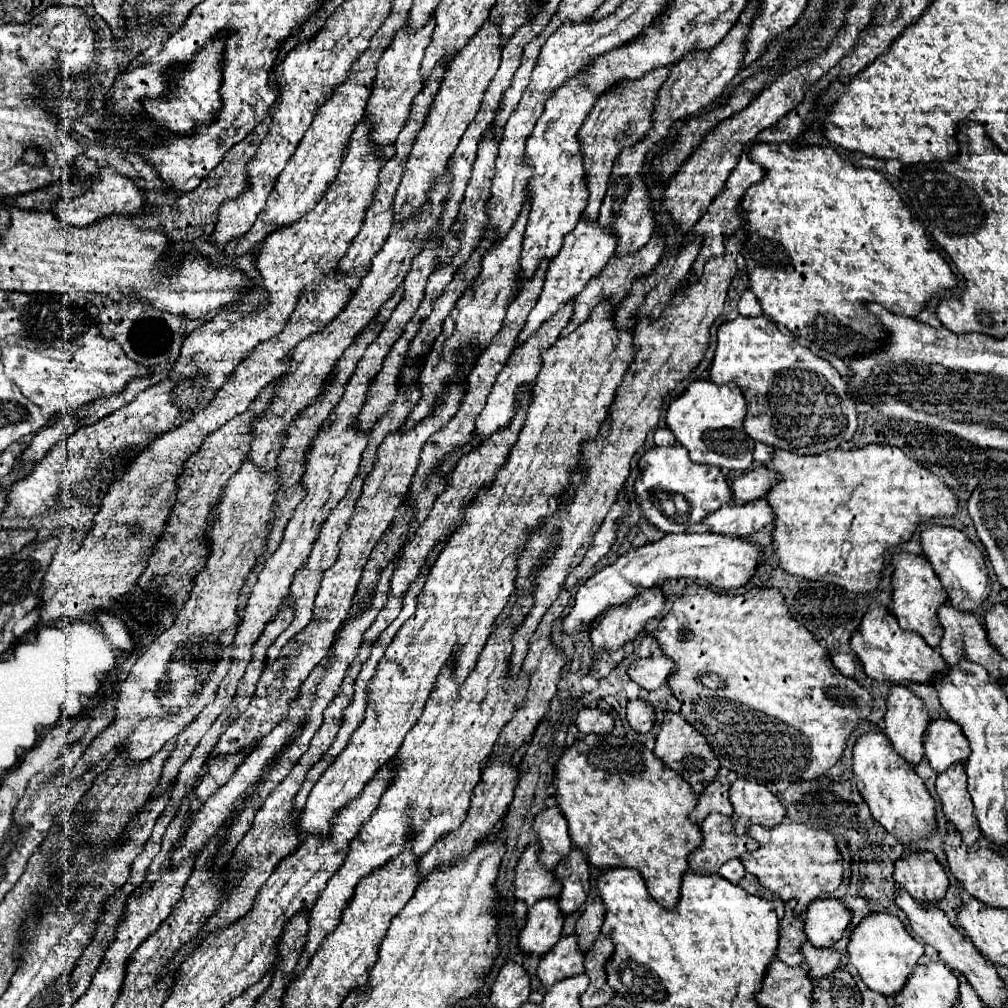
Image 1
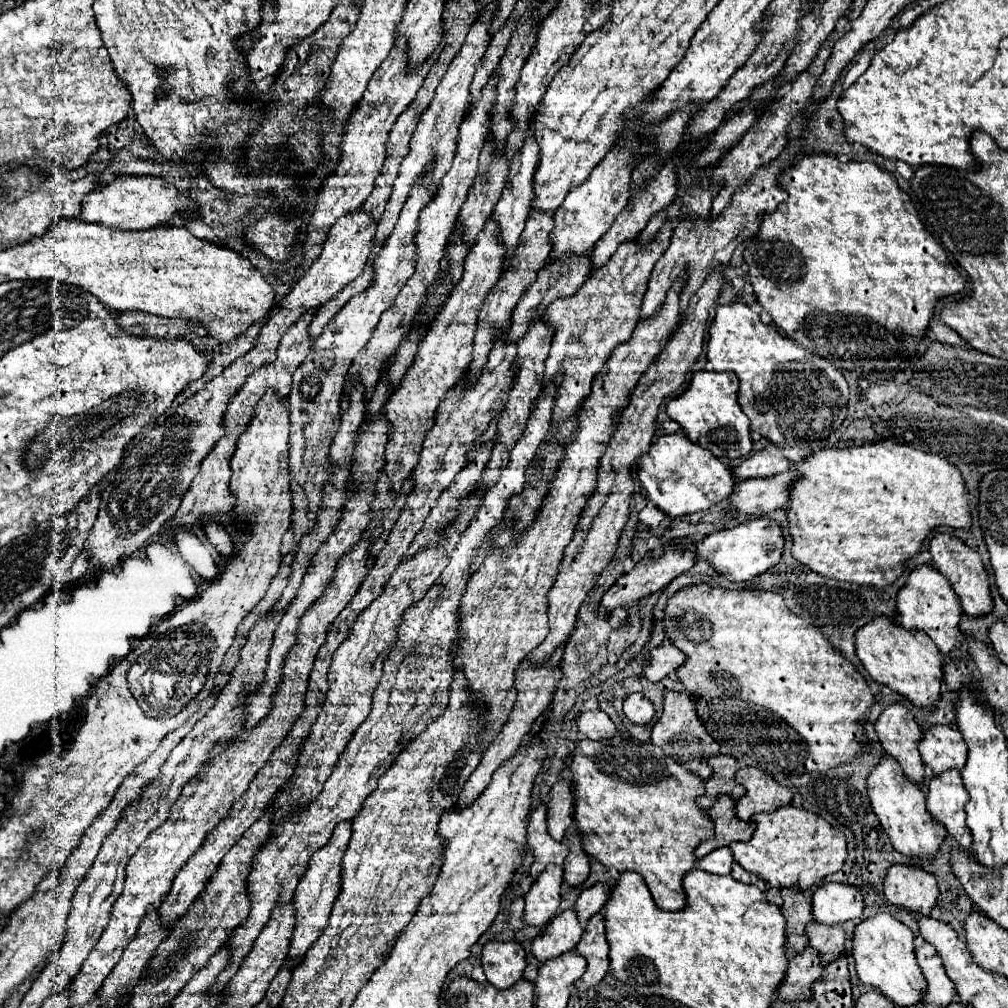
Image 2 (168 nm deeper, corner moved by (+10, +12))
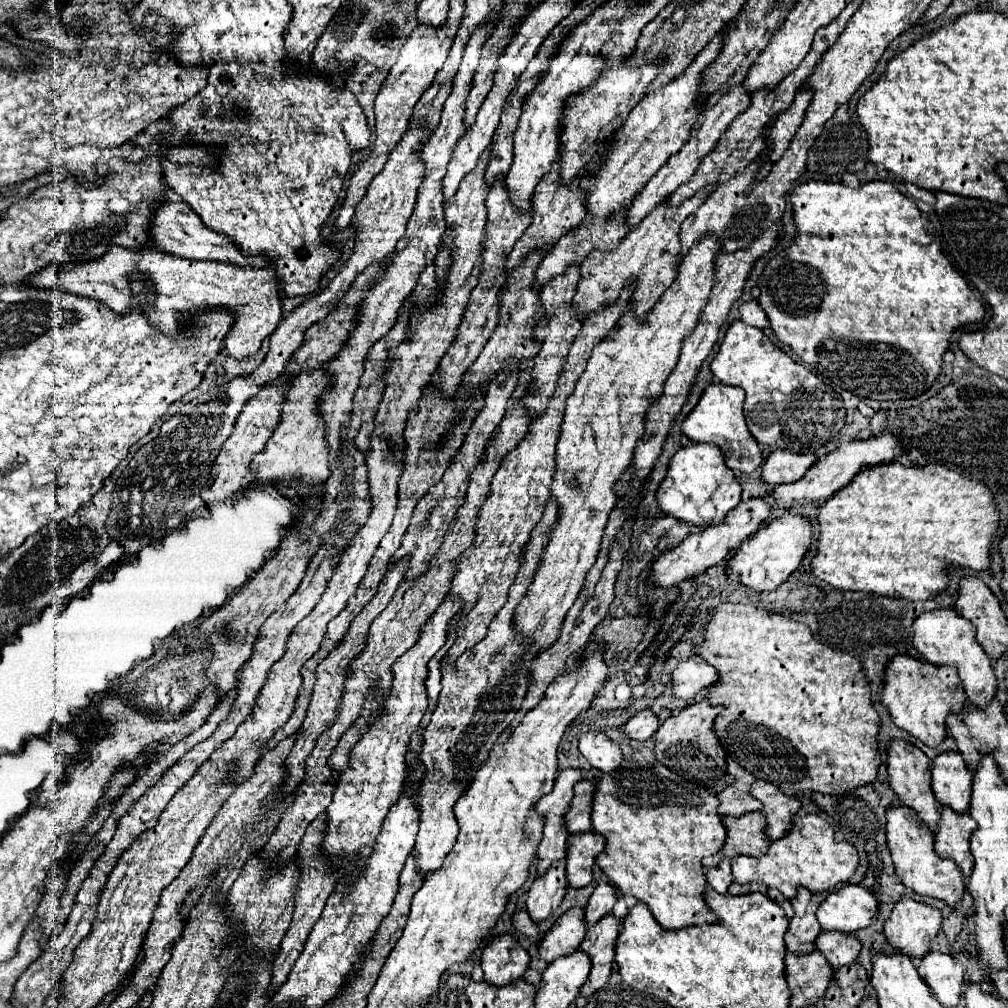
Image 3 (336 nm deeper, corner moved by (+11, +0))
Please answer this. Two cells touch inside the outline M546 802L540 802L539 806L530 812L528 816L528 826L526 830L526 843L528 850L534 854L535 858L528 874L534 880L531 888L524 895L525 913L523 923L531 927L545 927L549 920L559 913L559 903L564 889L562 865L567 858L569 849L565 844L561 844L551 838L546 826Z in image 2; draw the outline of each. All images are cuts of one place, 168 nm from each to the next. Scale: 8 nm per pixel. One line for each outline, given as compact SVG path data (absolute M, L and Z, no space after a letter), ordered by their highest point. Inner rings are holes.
M540 802L539 806L530 812L526 830L526 843L528 850L535 858L528 874L531 879L537 879L548 866L562 867L567 858L569 849L551 838L546 826L546 802Z
M548 866L534 879L531 888L524 895L523 923L531 927L545 927L549 920L559 913L563 889L562 867Z

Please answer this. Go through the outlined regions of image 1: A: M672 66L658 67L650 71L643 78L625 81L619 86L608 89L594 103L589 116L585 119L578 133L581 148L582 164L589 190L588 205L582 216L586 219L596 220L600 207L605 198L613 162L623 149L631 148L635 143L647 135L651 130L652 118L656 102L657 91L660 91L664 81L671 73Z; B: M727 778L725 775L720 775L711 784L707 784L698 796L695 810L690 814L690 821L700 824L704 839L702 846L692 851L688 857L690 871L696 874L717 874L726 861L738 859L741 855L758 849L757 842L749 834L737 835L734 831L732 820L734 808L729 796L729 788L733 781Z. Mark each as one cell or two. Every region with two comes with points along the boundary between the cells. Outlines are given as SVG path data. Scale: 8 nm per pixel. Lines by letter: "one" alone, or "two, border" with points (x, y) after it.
A: one
B: two, border (731, 817), (714, 811), (702, 824)

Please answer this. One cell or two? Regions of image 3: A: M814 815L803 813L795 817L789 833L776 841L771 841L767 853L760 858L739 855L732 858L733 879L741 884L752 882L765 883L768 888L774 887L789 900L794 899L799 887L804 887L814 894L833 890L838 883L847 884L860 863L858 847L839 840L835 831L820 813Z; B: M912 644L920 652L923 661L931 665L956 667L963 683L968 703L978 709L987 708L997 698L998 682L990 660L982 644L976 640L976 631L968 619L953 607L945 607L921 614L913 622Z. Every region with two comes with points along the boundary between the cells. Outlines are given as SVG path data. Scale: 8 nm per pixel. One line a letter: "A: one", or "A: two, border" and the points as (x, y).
A: one
B: one

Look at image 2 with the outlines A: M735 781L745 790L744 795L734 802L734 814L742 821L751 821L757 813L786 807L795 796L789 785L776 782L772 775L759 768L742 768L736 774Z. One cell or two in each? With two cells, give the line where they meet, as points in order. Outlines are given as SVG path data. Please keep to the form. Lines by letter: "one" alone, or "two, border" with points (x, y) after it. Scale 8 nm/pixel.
A: one

